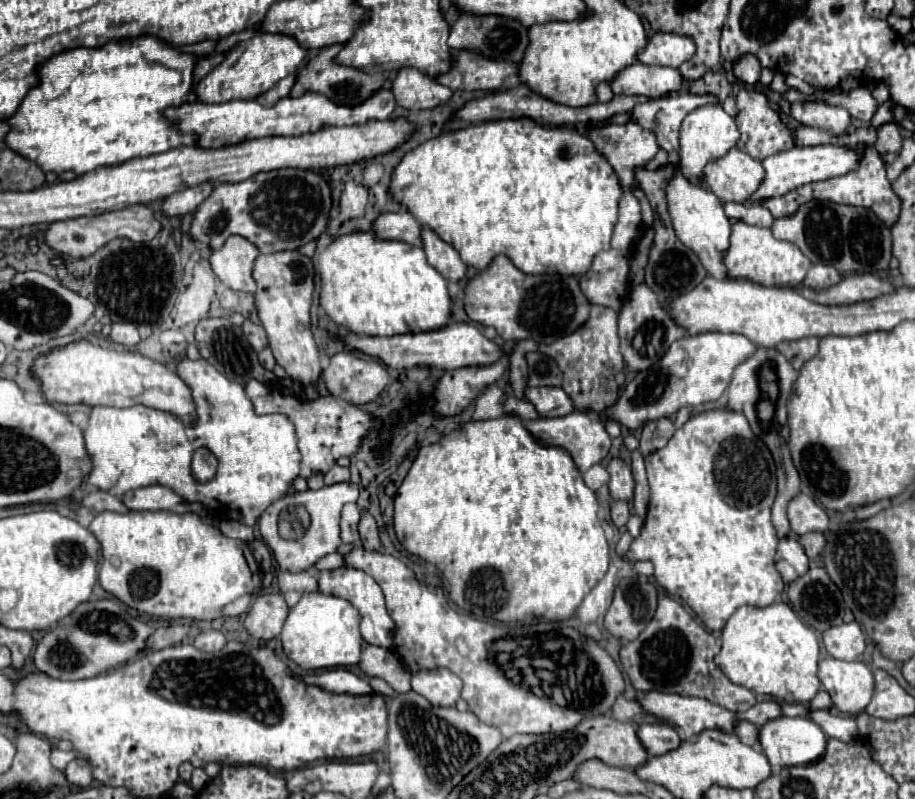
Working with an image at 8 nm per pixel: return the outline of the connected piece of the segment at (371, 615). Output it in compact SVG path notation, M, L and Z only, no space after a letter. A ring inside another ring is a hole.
M339 567L333 571L319 571L319 591L329 593L341 599L347 599L361 615L361 635L369 645L379 645L379 647L391 647L393 635L395 635L395 621L385 609L385 599L381 587L375 583L373 577L359 569L351 567Z

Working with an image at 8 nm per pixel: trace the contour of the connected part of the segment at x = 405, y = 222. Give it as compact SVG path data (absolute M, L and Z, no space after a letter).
M381 213L373 221L373 233L375 239L397 239L405 241L407 231L421 231L421 225L417 219L413 219L409 213Z

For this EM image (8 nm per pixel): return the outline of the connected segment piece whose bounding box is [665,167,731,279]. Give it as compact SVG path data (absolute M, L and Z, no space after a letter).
M679 167L667 181L665 193L667 193L667 207L669 207L671 221L673 221L673 229L675 229L677 237L681 239L681 243L685 243L685 247L693 247L693 251L697 251L697 257L701 259L701 265L707 269L709 275L713 275L715 279L723 279L725 277L723 253L729 247L731 223L723 211L721 199L715 193L711 193L707 187L703 187L701 183L693 185L687 177L683 177Z

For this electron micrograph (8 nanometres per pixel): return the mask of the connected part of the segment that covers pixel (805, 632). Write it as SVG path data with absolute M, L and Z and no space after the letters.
M773 603L765 609L759 607L739 607L723 627L723 645L715 655L717 667L741 687L747 687L759 695L766 695L774 700L789 703L809 703L819 691L817 661L819 661L819 641L811 627L807 627L787 603Z

